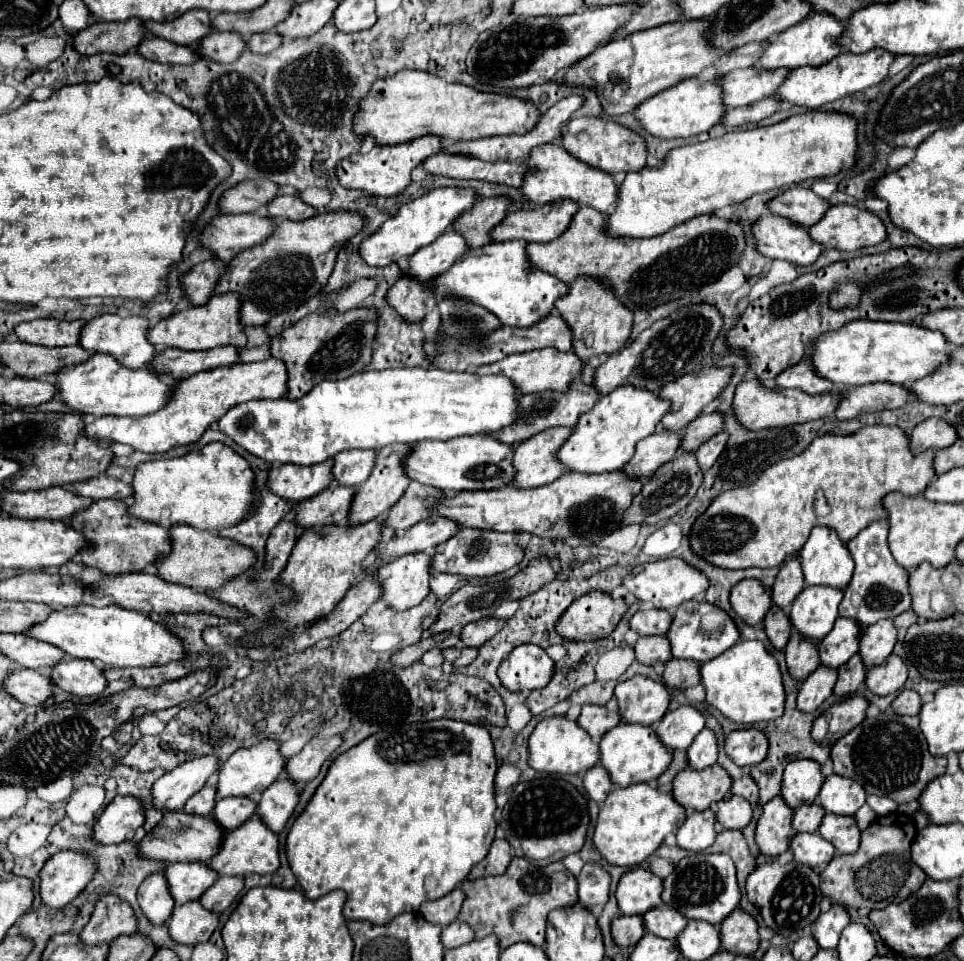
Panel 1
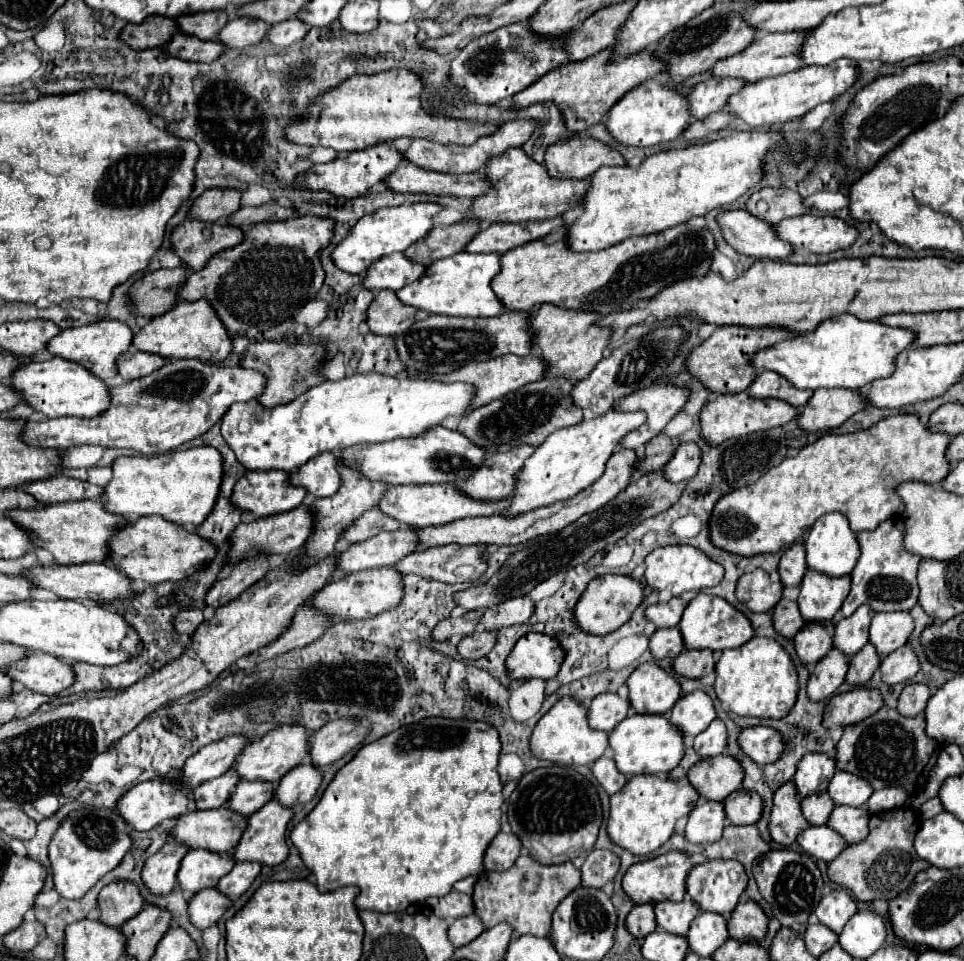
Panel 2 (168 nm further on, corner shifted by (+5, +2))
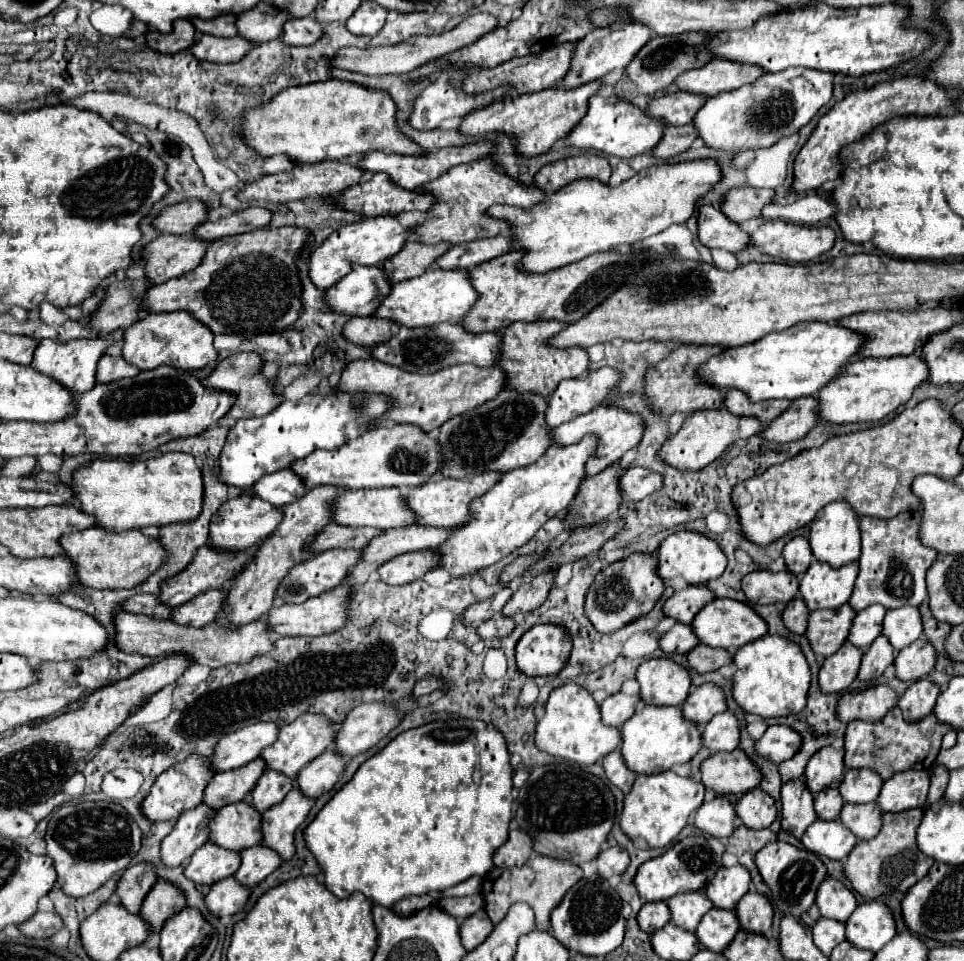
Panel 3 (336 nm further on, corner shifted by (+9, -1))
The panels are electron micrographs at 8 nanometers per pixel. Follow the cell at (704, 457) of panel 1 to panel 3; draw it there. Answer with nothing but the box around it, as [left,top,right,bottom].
[620,466,662,502]

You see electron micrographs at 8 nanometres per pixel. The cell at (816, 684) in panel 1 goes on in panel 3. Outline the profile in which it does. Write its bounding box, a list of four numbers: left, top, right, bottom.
[818,642,862,694]

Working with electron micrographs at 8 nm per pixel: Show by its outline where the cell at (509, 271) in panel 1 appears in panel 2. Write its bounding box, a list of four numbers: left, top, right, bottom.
[396,251,504,319]

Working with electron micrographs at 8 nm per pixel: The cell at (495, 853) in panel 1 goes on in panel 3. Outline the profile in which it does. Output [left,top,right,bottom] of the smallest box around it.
[494,830,532,868]

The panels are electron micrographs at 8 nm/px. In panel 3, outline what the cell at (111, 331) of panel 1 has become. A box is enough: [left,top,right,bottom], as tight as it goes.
[32,338,114,392]

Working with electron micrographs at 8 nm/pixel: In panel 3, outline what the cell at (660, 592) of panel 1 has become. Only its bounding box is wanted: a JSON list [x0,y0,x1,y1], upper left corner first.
[656,530,726,586]

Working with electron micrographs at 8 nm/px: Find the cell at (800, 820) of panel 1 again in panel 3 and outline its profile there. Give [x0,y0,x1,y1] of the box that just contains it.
[814,788,844,820]

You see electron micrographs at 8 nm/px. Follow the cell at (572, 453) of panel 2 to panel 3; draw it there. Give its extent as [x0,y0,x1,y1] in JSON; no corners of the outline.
[440,436,596,576]

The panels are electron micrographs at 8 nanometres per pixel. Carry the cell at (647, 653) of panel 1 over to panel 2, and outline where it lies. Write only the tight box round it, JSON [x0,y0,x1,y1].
[650,627,684,659]

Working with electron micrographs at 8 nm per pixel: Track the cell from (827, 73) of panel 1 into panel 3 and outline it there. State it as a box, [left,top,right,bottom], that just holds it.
[694,68,834,152]

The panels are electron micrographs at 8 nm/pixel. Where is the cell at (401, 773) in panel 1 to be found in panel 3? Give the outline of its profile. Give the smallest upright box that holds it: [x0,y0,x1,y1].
[304,718,512,908]

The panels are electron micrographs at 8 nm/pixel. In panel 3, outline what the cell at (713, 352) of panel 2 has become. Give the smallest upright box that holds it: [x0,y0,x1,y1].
[646,346,726,416]

